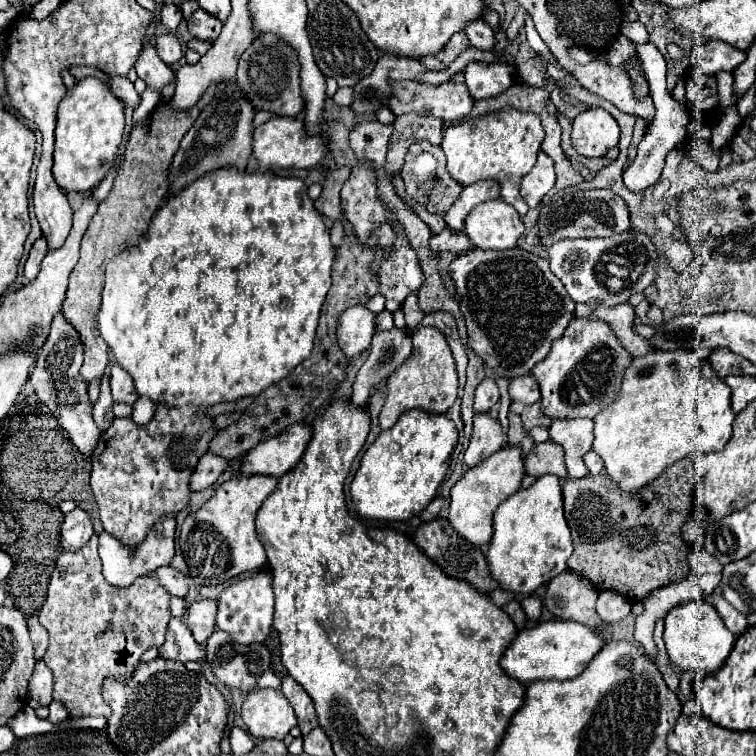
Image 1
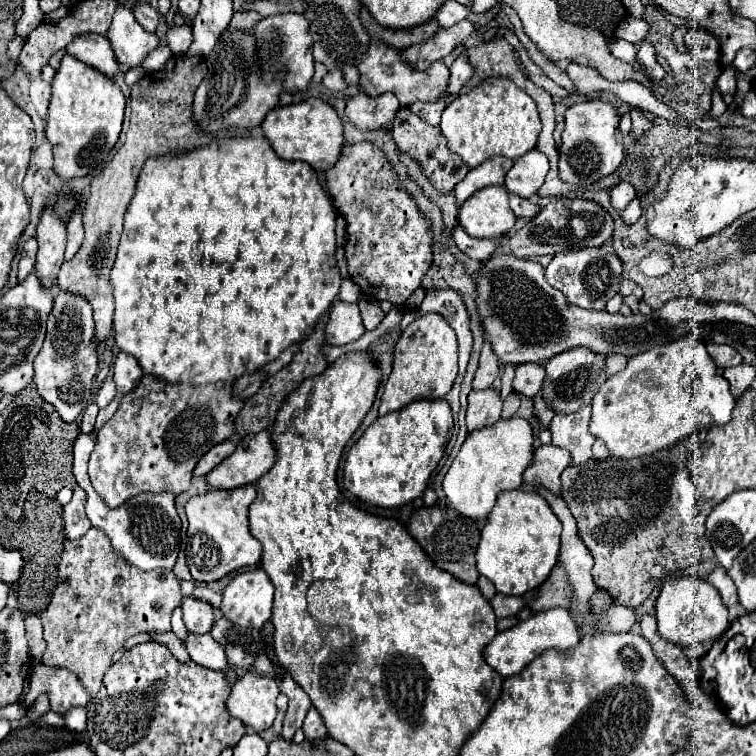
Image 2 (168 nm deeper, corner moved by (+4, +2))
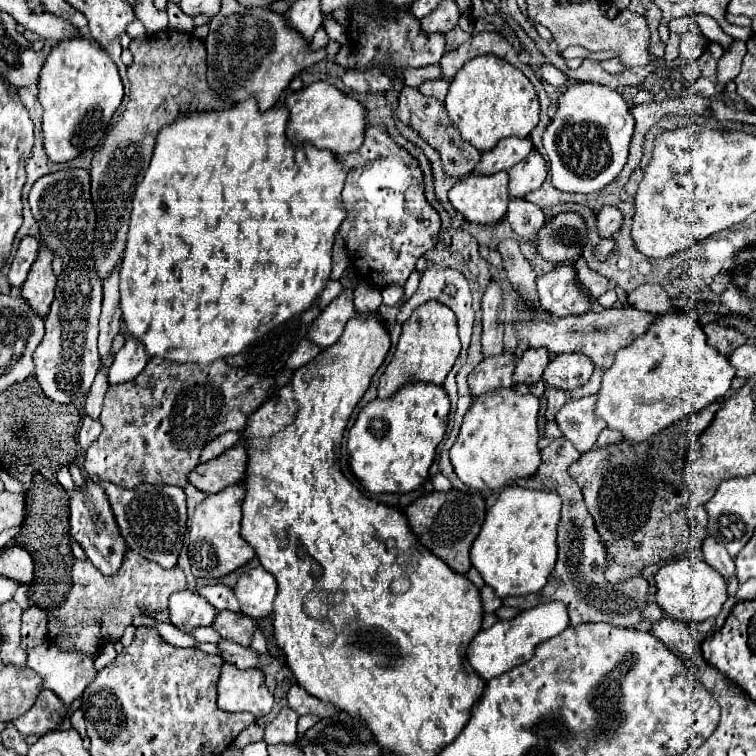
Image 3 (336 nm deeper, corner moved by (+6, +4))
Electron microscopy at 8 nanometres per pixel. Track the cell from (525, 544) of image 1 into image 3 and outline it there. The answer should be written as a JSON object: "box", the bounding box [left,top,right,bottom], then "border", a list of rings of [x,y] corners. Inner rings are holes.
{"box":[471,486,561,596],"border":[[[507,486],[487,510],[483,528],[471,548],[471,564],[497,596],[525,596],[539,592],[557,558],[557,520],[561,500],[555,492]]]}

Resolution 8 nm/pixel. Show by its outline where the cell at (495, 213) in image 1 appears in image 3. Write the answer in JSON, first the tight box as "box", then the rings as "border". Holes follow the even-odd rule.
{"box":[449,172,507,224],"border":[[[469,172],[449,190],[449,200],[465,220],[475,224],[497,224],[507,214],[507,184],[507,172],[495,172],[489,176]]]}

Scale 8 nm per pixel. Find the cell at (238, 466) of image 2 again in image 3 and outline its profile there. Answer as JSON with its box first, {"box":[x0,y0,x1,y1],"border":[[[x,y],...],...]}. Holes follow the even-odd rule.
{"box":[187,442,245,494],"border":[[[239,442],[221,456],[205,464],[197,464],[187,478],[197,490],[205,494],[215,494],[231,484],[239,484],[245,478],[245,464],[245,446]]]}

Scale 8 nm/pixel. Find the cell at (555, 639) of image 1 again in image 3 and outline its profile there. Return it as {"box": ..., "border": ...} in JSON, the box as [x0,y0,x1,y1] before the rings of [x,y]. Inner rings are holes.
{"box":[467,602,569,680],"border":[[[549,602],[549,604],[535,606],[531,610],[519,612],[511,620],[499,620],[489,630],[481,630],[471,640],[471,644],[467,648],[469,664],[475,668],[475,672],[483,680],[491,680],[491,678],[515,668],[515,664],[523,664],[527,660],[531,660],[535,646],[539,642],[547,640],[549,636],[561,634],[567,626],[569,626],[569,614],[565,612],[565,604],[561,604],[561,602]]]}

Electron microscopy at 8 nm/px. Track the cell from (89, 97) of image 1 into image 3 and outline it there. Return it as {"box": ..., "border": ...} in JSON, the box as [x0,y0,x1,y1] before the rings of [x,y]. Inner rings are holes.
{"box":[39,38,123,162],"border":[[[71,38],[57,42],[39,72],[39,102],[43,108],[43,144],[51,162],[69,162],[87,148],[95,148],[123,98],[123,84],[115,62],[93,40]]]}

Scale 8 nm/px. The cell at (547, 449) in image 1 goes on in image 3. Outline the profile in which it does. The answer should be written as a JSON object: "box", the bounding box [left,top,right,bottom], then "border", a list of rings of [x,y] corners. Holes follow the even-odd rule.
{"box":[503,438,651,628],"border":[[[559,438],[549,442],[541,450],[541,464],[537,472],[527,478],[525,482],[517,482],[523,488],[533,488],[533,490],[555,490],[563,502],[561,506],[561,520],[557,524],[557,546],[559,546],[559,556],[557,564],[549,576],[547,586],[541,592],[527,594],[527,596],[513,596],[505,598],[503,606],[513,606],[517,610],[527,610],[543,602],[553,602],[559,600],[567,606],[569,612],[569,622],[581,624],[581,622],[607,622],[613,626],[621,628],[635,628],[641,624],[643,618],[643,608],[651,600],[649,592],[649,582],[643,574],[629,576],[625,582],[611,584],[605,580],[603,572],[609,566],[609,556],[605,550],[605,544],[601,542],[601,536],[595,528],[593,516],[589,514],[581,488],[575,484],[575,480],[567,474],[567,468],[579,458],[581,454],[569,444],[569,440]]]}

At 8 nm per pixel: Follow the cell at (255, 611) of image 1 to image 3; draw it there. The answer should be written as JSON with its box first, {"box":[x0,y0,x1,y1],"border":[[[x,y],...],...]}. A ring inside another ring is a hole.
{"box":[235,566,275,618],"border":[[[261,566],[243,572],[235,586],[235,596],[241,604],[241,610],[249,618],[269,616],[273,610],[275,592],[275,578]]]}

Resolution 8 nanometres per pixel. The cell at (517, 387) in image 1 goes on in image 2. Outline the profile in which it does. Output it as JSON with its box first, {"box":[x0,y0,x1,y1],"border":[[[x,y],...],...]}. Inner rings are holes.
{"box":[513,364,543,398],"border":[[[523,364],[515,368],[515,378],[513,378],[513,392],[533,398],[543,382],[543,366],[539,364]]]}

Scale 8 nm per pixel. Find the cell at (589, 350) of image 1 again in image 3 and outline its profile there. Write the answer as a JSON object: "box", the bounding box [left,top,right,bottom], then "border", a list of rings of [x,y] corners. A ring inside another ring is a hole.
{"box":[545,354,595,392],"border":[[[559,354],[549,362],[545,370],[545,382],[571,392],[573,388],[583,386],[593,370],[595,364],[585,354]]]}

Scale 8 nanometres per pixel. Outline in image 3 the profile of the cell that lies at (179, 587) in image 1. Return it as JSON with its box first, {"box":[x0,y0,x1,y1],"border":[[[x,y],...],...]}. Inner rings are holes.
{"box":[197,584,241,614],"border":[[[223,584],[215,586],[203,586],[197,590],[203,598],[207,598],[209,604],[213,604],[217,610],[231,610],[235,614],[241,614],[241,606],[235,598],[235,592]]]}

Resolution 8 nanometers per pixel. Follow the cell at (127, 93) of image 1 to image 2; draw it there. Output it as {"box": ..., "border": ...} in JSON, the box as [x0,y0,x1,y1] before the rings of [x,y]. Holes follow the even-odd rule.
{"box":[67,34,121,80],"border":[[[85,34],[83,38],[75,38],[75,42],[67,46],[67,54],[79,58],[83,64],[99,70],[111,80],[115,80],[117,74],[121,74],[111,42],[107,38],[99,38],[97,34]]]}

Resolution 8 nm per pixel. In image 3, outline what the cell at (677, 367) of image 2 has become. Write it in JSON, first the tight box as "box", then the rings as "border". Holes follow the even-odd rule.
{"box":[597,310,733,444],"border":[[[681,310],[659,314],[645,334],[641,334],[633,340],[633,344],[617,352],[613,368],[609,368],[609,372],[603,374],[601,390],[597,394],[597,416],[603,418],[609,428],[619,430],[625,436],[625,440],[633,444],[643,442],[661,428],[667,428],[669,424],[689,416],[691,412],[703,410],[711,402],[725,396],[733,376],[733,366],[729,366],[729,360],[723,354],[719,354],[717,348],[707,344],[703,326],[691,312]]]}

